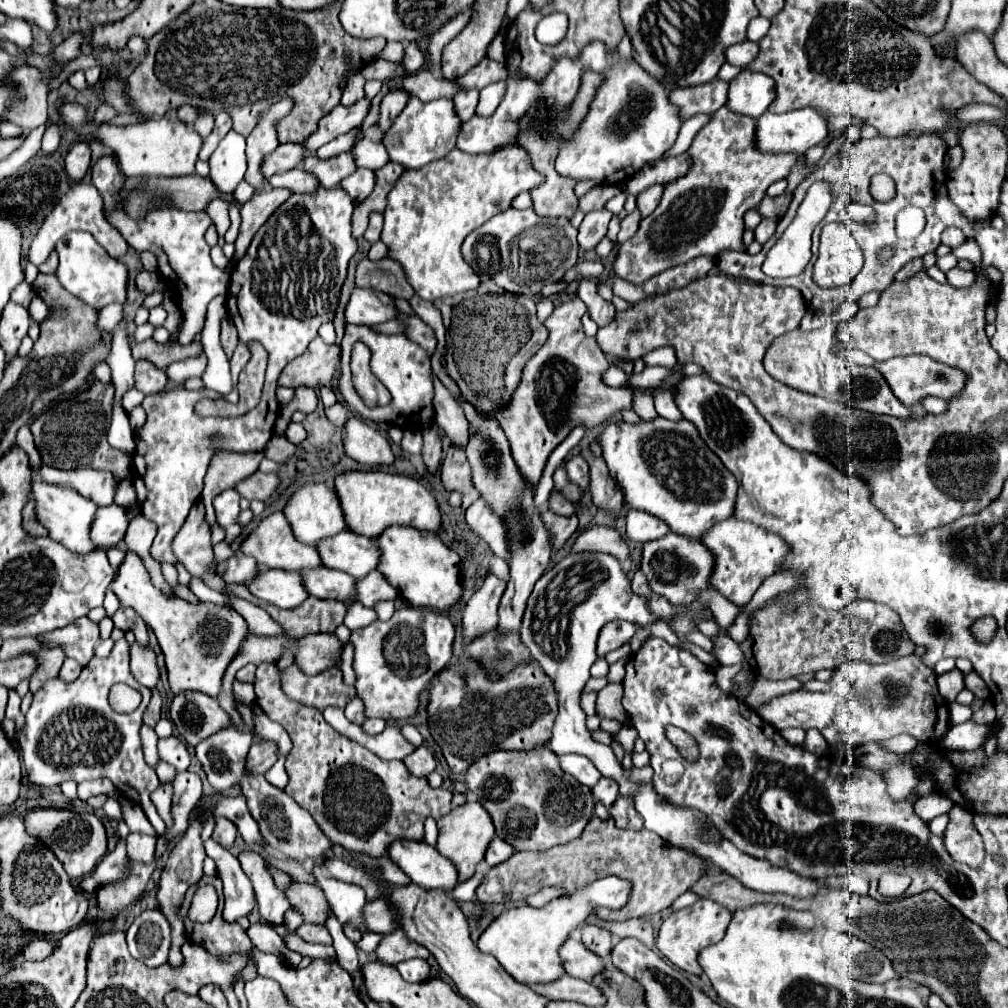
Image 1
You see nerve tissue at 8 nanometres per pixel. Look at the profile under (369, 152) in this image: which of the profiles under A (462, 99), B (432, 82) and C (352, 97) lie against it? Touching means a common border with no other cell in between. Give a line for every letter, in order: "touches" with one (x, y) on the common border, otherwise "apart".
A: apart
B: apart
C: apart

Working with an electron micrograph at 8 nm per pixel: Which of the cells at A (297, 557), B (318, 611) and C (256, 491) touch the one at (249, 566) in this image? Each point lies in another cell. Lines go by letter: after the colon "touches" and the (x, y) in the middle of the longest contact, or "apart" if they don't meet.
A: touches (252, 557)
B: touches (235, 583)
C: apart

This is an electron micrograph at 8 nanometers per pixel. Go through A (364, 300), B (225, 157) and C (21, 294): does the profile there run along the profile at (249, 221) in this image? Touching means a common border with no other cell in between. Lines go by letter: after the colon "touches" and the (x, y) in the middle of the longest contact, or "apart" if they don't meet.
A: apart
B: apart
C: apart

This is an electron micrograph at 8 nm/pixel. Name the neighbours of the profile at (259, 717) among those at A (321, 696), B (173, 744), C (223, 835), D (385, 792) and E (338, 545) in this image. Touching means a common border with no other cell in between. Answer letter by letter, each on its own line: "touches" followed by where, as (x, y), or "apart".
A: apart
B: apart
C: apart
D: touches (279, 724)
E: apart

